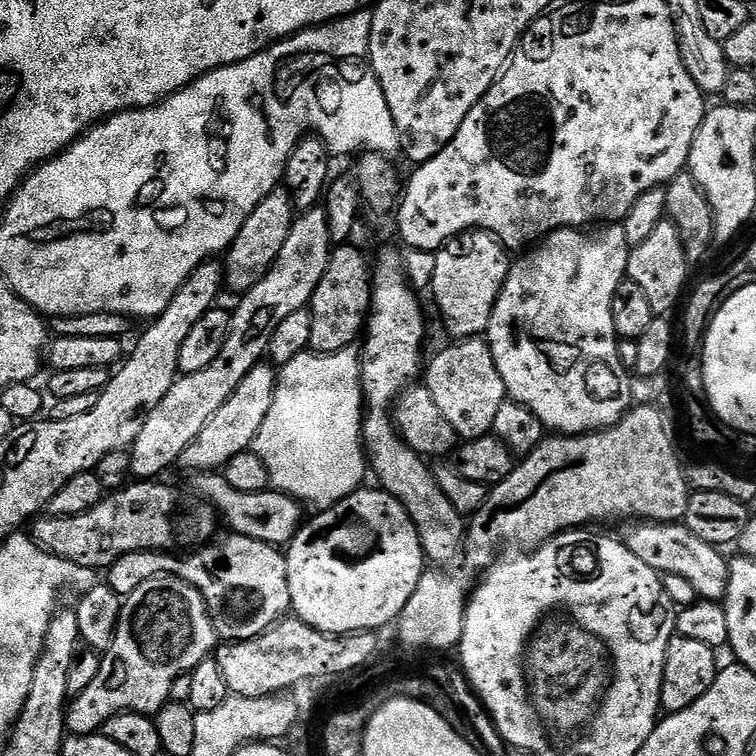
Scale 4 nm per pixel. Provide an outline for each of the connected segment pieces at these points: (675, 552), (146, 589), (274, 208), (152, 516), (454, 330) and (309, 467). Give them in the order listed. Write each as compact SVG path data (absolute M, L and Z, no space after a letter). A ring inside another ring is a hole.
M636 522L622 533L626 547L650 570L664 576L678 574L686 578L690 586L694 586L697 597L702 600L723 601L727 594L727 583L730 582L729 557L724 557L719 547L710 542L702 542L698 534L690 534L690 530L683 522Z
M155 576L129 596L123 597L120 617L116 627L116 637L111 646L103 653L98 670L98 678L82 690L69 703L66 709L66 728L74 736L91 736L99 733L110 718L120 712L137 712L152 716L169 703L172 687L179 676L191 674L204 660L209 659L218 647L216 627L208 612L208 603L190 582L177 576Z
M287 191L271 192L258 206L254 206L254 214L246 218L242 230L234 238L234 242L223 257L224 282L229 289L233 288L236 294L248 292L271 270L272 263L282 254L282 246L286 246L286 238L290 238L294 209L292 197Z
M164 482L129 483L123 490L105 495L100 504L86 510L86 514L41 515L31 525L30 535L39 548L45 548L50 554L97 570L111 568L114 561L131 552L184 554L207 545L217 535L216 509L191 491L179 492L160 483Z
M473 230L449 240L435 253L432 264L432 296L444 315L444 324L456 340L485 335L498 302L498 294L514 263L509 249L491 232Z
M359 347L343 348L337 352L314 352L306 351L298 354L290 362L286 362L280 369L276 378L276 389L274 390L274 402L270 406L270 414L266 414L266 422L258 430L254 441L254 451L258 458L268 468L269 485L277 492L284 492L288 496L293 496L295 500L303 502L305 505L317 504L317 509L323 510L344 500L350 493L365 483L364 468L366 472L366 453L362 443L362 417L366 412L366 401L364 399L364 383L360 381L360 362L362 352Z

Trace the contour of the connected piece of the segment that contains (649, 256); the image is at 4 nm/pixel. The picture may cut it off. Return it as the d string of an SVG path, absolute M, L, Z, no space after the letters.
M667 218L658 222L658 227L646 238L646 242L628 253L627 279L633 280L646 293L650 310L654 310L657 318L667 317L672 314L668 312L681 307L686 296L684 287L688 284L688 271L690 265L686 250L682 250L682 234L678 234L678 226L674 226Z

